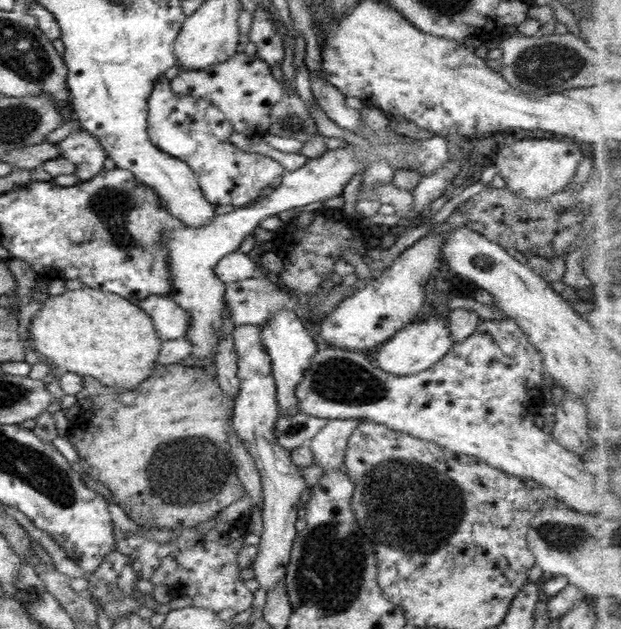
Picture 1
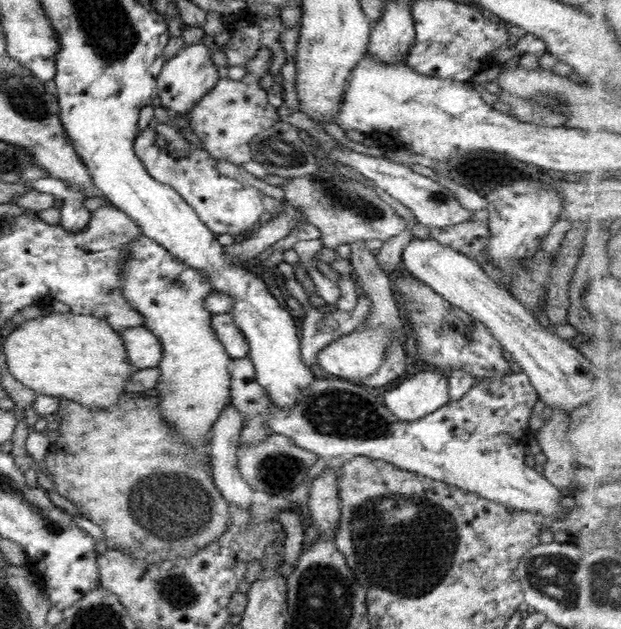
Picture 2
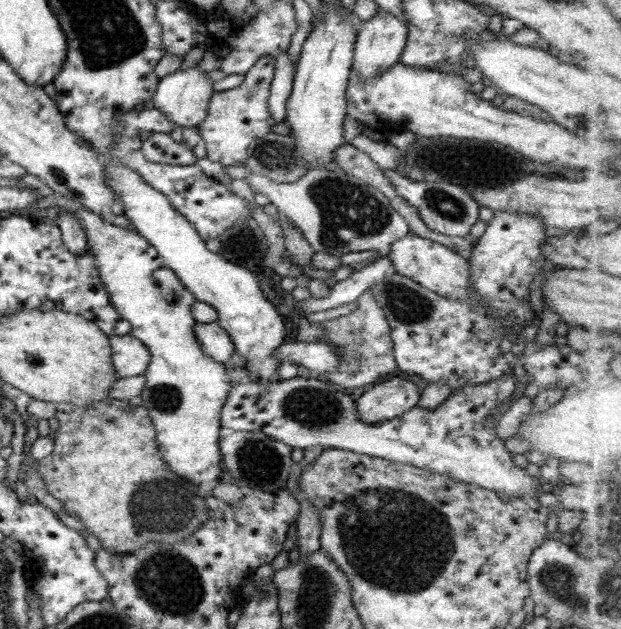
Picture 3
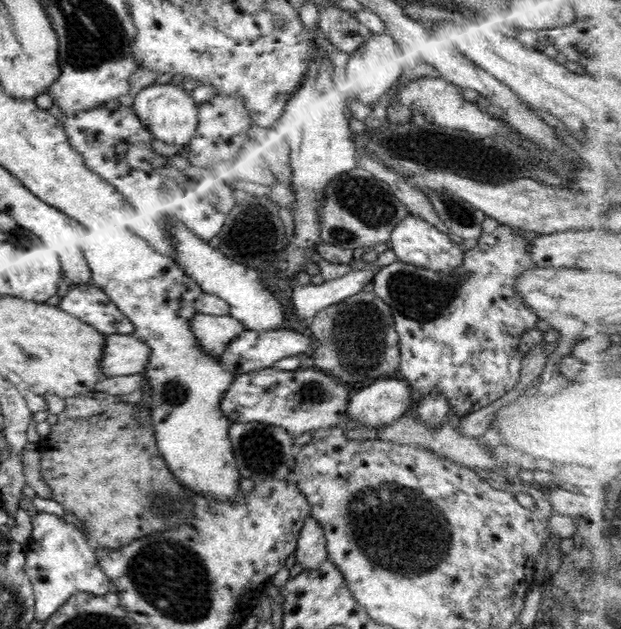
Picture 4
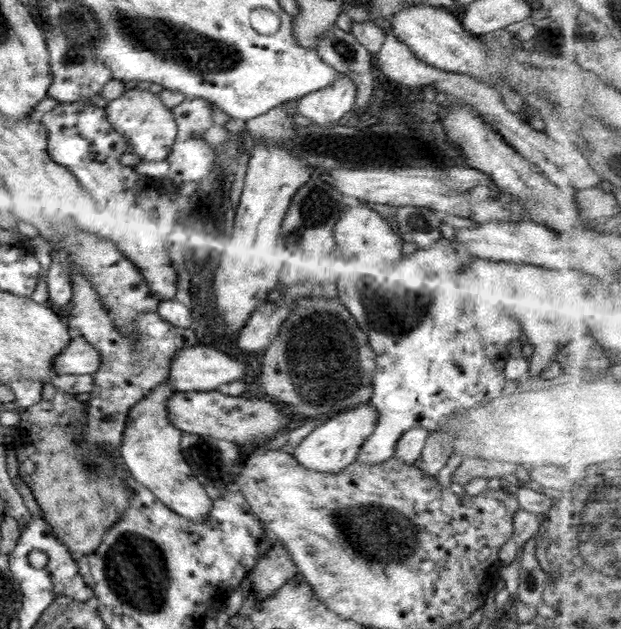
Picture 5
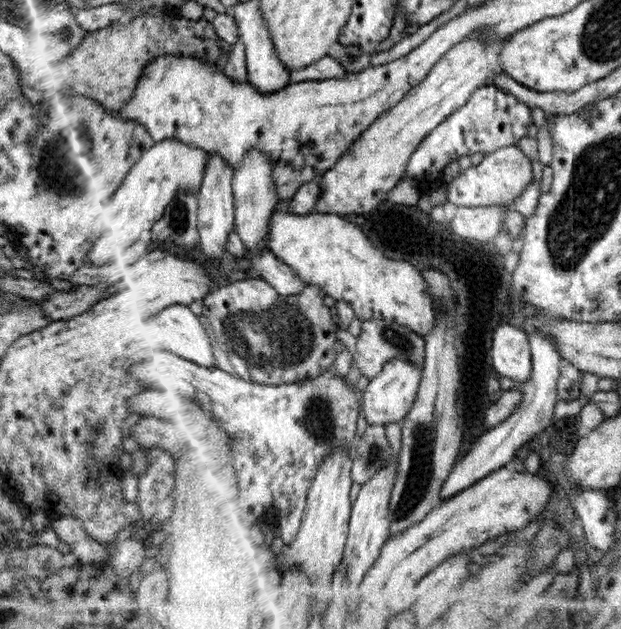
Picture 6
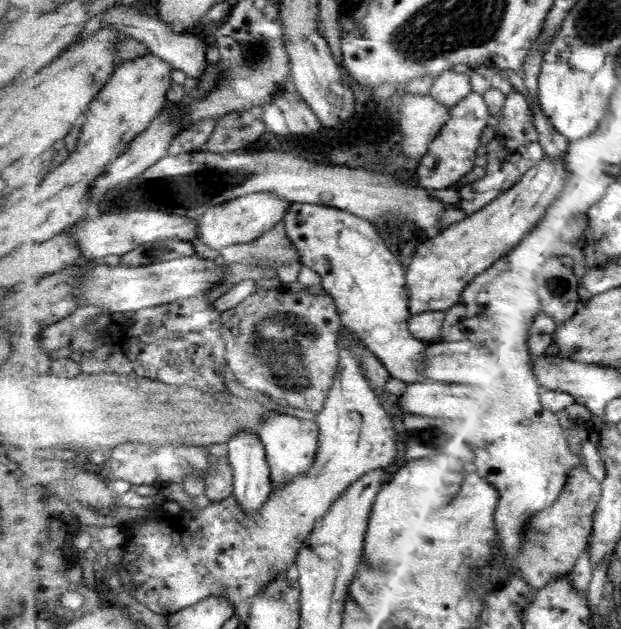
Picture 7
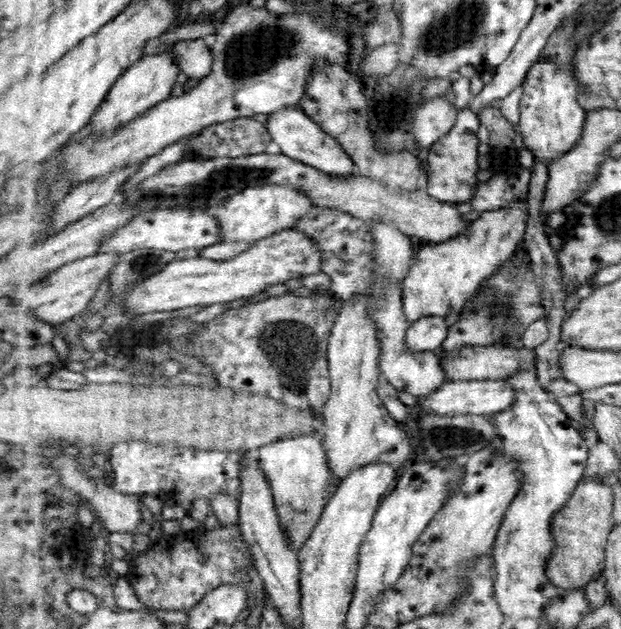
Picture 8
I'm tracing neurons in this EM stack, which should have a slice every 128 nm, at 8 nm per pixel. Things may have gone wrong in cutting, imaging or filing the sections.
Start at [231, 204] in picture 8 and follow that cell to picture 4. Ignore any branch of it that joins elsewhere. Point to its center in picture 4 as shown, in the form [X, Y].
[415, 241]

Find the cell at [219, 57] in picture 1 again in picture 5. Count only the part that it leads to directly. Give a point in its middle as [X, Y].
[143, 120]

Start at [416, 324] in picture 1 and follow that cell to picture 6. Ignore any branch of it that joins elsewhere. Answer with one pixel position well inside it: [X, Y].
[177, 330]

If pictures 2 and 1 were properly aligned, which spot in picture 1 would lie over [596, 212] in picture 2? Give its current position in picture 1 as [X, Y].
[604, 182]

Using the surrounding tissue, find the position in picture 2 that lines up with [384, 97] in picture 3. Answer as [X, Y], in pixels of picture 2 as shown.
[392, 103]

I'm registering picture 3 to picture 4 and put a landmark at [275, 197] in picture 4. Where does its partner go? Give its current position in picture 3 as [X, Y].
[264, 203]

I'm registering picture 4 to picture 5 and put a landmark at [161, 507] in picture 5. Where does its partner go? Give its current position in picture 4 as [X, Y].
[195, 506]

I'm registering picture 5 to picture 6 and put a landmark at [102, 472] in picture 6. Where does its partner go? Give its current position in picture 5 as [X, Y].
[459, 518]

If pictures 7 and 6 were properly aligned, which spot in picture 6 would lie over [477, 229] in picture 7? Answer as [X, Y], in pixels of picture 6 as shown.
[398, 148]

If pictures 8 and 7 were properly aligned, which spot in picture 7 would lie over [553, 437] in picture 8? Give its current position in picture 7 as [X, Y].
[550, 448]

